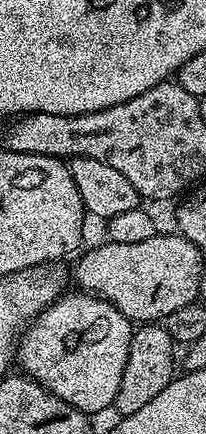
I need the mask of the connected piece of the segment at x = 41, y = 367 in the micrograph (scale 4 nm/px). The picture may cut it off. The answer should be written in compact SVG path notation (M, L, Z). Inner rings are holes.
M86 292L64 293L56 302L46 306L40 314L22 331L21 341L17 346L17 362L22 373L41 384L53 396L65 400L82 414L92 415L101 412L101 408L115 405L117 388L125 372L125 360L129 360L133 323L126 318L111 302Z

